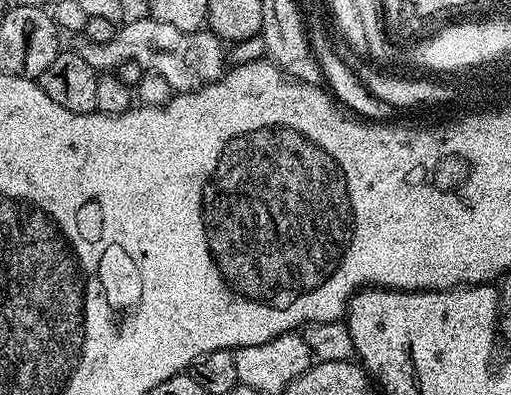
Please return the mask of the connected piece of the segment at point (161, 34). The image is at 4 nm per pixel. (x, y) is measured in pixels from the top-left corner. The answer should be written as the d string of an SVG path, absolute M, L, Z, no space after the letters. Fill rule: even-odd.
M150 16L144 18L135 18L124 21L118 27L117 33L113 36L113 40L109 40L105 44L97 44L90 40L82 43L81 53L83 59L97 72L114 71L122 62L136 62L144 72L150 72L157 76L165 76L165 81L168 83L172 91L175 92L194 92L202 90L211 82L216 82L217 79L223 77L225 73L225 65L227 54L225 43L222 38L216 34L212 34L210 29L194 30L193 32L181 32L181 28L173 28L173 24L165 24L161 20Z

